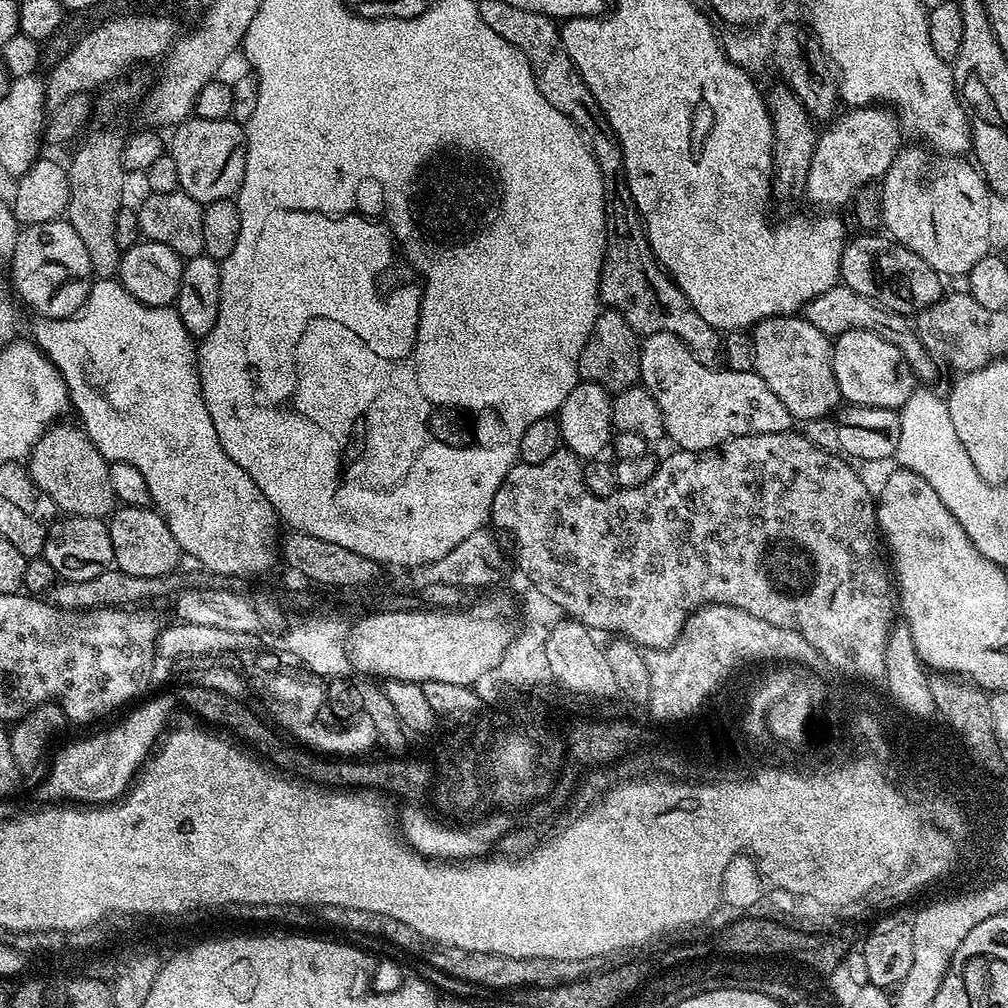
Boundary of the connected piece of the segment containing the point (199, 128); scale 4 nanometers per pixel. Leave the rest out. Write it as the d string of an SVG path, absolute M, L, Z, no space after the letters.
M189 118L170 136L170 154L178 166L179 191L190 194L199 204L209 204L235 197L246 174L248 137L243 124L235 120L198 120Z

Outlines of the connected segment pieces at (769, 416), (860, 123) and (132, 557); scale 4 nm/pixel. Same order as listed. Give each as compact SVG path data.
M659 332L643 337L639 383L658 402L658 410L662 410L667 439L686 452L717 448L735 436L787 432L794 424L790 410L757 371L729 372L702 366L674 334Z
M856 106L848 110L845 116L839 116L837 115L825 127L829 127L825 132L819 133L814 158L810 162L810 170L808 171L806 196L809 196L820 207L820 210L840 210L836 208L842 207L844 203L847 205L860 188L883 178L902 151L902 145L900 145L902 129L897 117L887 107Z
M117 507L107 525L110 530L110 542L114 546L115 567L122 569L126 574L154 578L170 574L181 567L182 553L174 534L170 534L170 526L163 516L151 507Z

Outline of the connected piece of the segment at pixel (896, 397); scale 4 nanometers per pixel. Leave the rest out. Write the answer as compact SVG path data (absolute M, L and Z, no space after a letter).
M852 329L835 337L832 362L837 390L849 405L899 410L918 388L917 377L898 347L891 345L886 338L864 329Z

